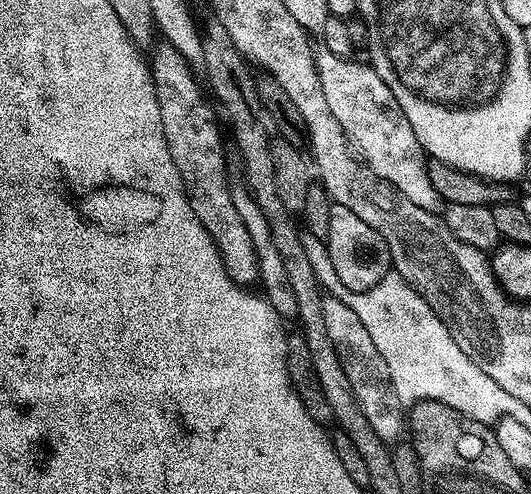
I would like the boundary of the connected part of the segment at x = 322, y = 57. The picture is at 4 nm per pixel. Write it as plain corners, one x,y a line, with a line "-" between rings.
323,45
316,48
315,58
323,97
327,97
327,109
331,109
335,121
343,125
343,133
359,152
365,166
370,167
383,182
390,183
396,191
403,193
411,205
440,212
443,201
439,193
435,193
431,177
427,177
425,150
415,137
415,129
411,129
411,121
407,121
403,109
399,109
395,93
383,85
383,77
379,77
368,62
356,63
356,58
336,56

